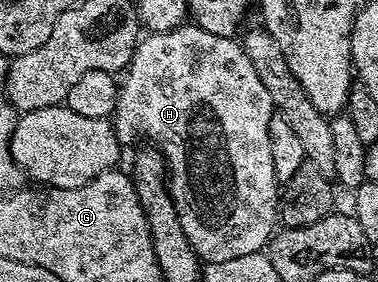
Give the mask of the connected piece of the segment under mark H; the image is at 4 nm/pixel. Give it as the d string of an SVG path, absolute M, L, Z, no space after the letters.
M187 23L180 29L169 30L168 33L150 32L145 36L138 40L137 50L133 52L133 57L129 60L119 81L117 109L111 118L117 140L122 146L129 147L138 133L139 136L146 137L149 140L146 142L152 143L164 157L167 166L168 193L173 197L175 211L179 215L179 227L183 227L183 235L187 235L187 243L191 243L191 247L202 262L214 265L223 263L227 259L239 259L239 255L262 252L274 236L273 224L276 226L279 221L279 182L275 175L275 163L271 160L271 135L269 134L269 124L273 122L275 110L267 87L263 87L258 72L255 71L255 67L251 67L251 59L247 59L244 48L232 37L211 35L196 23Z

